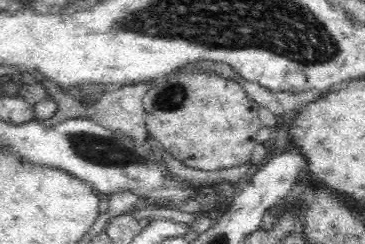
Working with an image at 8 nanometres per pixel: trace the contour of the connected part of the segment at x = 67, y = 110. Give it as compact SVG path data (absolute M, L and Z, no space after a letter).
M42 80L42 84L48 94L59 102L59 110L56 110L53 118L49 120L37 119L37 121L43 124L49 123L49 125L54 125L70 118L89 119L104 126L107 130L111 130L111 132L115 134L129 136L135 144L145 144L145 140L149 134L146 123L146 112L142 100L145 93L151 90L153 82L131 83L125 85L122 90L104 93L104 96L92 106L87 106L86 104L83 106L83 104L79 104L77 100L73 100L73 98L67 94L67 90L60 88L60 86L51 83L49 80Z

